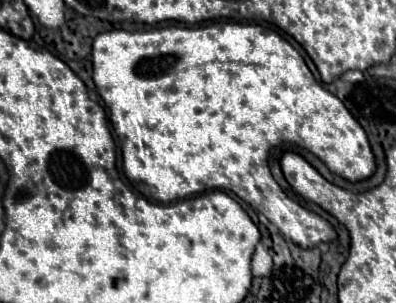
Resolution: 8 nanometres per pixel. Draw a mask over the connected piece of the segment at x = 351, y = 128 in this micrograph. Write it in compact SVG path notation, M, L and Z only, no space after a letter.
M213 23L207 27L173 25L133 33L113 29L97 35L93 41L93 81L109 107L111 125L121 141L125 175L139 193L151 201L169 203L209 189L233 191L277 225L287 241L311 249L317 243L335 241L337 233L329 221L299 207L299 203L293 203L293 199L277 187L267 167L271 147L289 142L307 149L317 155L331 173L353 183L371 177L375 171L373 151L363 127L347 107L311 75L303 57L289 41L269 27Z

